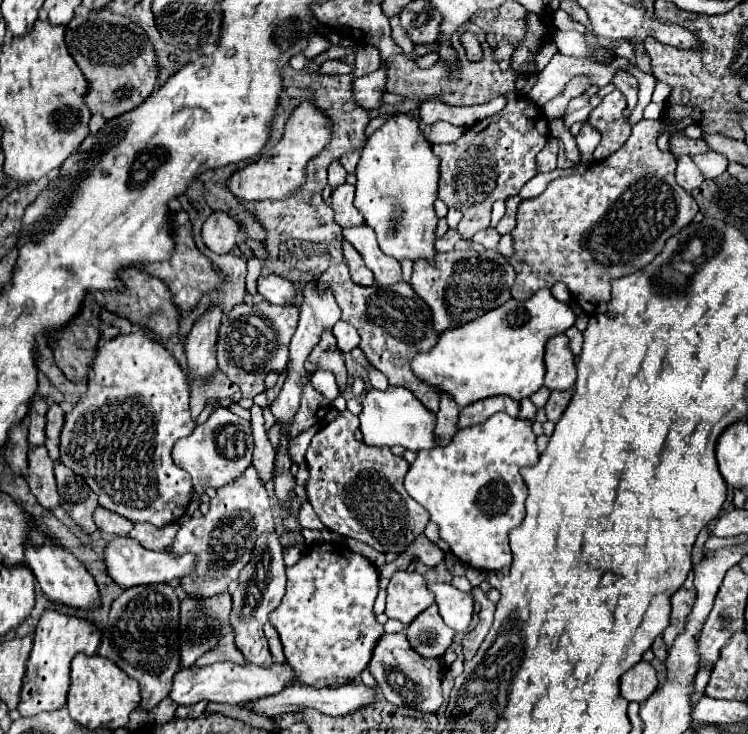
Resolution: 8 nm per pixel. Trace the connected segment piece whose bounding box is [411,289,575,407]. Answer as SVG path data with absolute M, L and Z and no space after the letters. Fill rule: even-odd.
M541 289L527 301L511 299L473 323L441 333L429 353L419 353L413 359L411 369L439 391L451 393L459 407L493 395L509 395L521 401L543 385L547 339L565 333L573 323L575 313L571 307L557 301L549 289Z

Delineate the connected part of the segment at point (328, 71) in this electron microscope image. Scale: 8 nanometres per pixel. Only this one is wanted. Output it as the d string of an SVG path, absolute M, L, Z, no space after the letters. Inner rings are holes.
M329 59L329 61L325 61L325 63L321 65L319 71L321 71L323 75L343 75L343 73L351 73L353 69L351 69L351 65L343 63L343 61L339 61L339 59Z

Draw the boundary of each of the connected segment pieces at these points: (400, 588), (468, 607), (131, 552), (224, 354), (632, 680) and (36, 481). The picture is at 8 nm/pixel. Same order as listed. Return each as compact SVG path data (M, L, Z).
M397 571L387 587L387 617L409 625L421 611L433 605L427 579L417 571Z
M431 583L429 589L435 593L435 603L443 621L457 633L465 633L473 617L473 595L463 593L451 583Z
M117 537L113 539L105 549L105 563L109 569L109 575L113 581L117 581L121 587L135 587L135 585L151 585L151 583L171 583L181 581L185 575L193 573L193 567L197 565L197 555L185 553L185 555L173 555L173 551L151 551L139 545L131 537Z
M243 303L233 311L223 315L223 323L217 339L217 359L219 369L239 385L243 397L253 399L257 393L265 391L265 375L269 371L283 373L289 361L289 341L297 329L299 309L279 307L271 303Z
M639 661L621 677L621 695L627 701L643 703L657 689L657 675L651 663Z
M45 445L29 451L27 481L31 493L37 497L41 507L55 509L61 505L57 485L55 485L55 475L53 475L53 461L49 459Z

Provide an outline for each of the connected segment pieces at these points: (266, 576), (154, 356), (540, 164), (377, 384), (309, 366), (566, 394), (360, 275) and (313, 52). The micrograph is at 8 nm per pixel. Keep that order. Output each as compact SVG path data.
M271 531L269 535L259 535L257 543L253 547L253 555L249 563L241 569L239 585L233 591L233 611L231 611L231 625L235 631L235 645L241 649L245 659L249 663L257 663L261 667L271 667L275 661L269 653L267 639L263 635L263 625L269 619L269 613L279 607L283 595L285 595L285 563L283 563L283 545L281 535L277 531Z
M145 329L137 333L119 333L107 341L89 373L89 389L71 413L65 415L61 433L61 463L81 475L97 493L99 505L131 521L147 521L163 527L185 515L191 501L193 483L189 473L173 463L171 451L177 439L187 437L195 423L189 415L189 383L177 359L161 343L147 337Z
M549 139L549 143L537 155L537 171L547 173L557 167L557 139Z
M375 367L369 369L369 383L371 383L375 389L379 389L379 391L385 391L385 389L389 387L387 377L385 377L381 371L377 371Z
M325 331L321 341L313 347L309 359L305 361L305 369L309 373L315 373L317 369L325 369L331 371L337 377L337 385L339 385L339 395L343 395L345 387L347 387L347 369L343 363L343 355L339 351L339 347L335 345L333 333Z
M567 389L567 391L551 391L551 397L545 405L545 413L547 413L547 419L557 423L559 417L563 415L563 411L567 409L569 401L571 401L571 395L573 395L573 389Z
M343 241L343 255L347 259L347 265L349 265L349 271L351 271L351 279L357 283L357 285L373 285L373 273L365 267L361 255L357 253L357 249L349 243L349 241Z
M313 33L313 35L309 37L309 45L307 45L307 49L305 49L305 57L307 57L307 59L313 59L313 57L317 57L319 53L327 51L331 45L333 45L333 43L331 43L327 37L321 37L321 35Z

